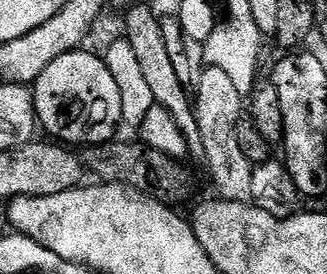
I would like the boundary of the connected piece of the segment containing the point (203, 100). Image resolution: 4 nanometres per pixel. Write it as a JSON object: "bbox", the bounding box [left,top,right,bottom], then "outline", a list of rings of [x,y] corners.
{"bbox":[192,67,254,202],"outline":[[[206,67],[203,70],[202,78],[198,81],[198,97],[196,93],[192,104],[196,119],[200,123],[200,139],[204,139],[205,166],[210,167],[210,175],[214,179],[215,187],[218,188],[217,196],[221,200],[253,202],[254,166],[250,164],[248,155],[240,151],[240,142],[236,139],[238,125],[244,116],[244,99],[224,71],[213,67]]]}

